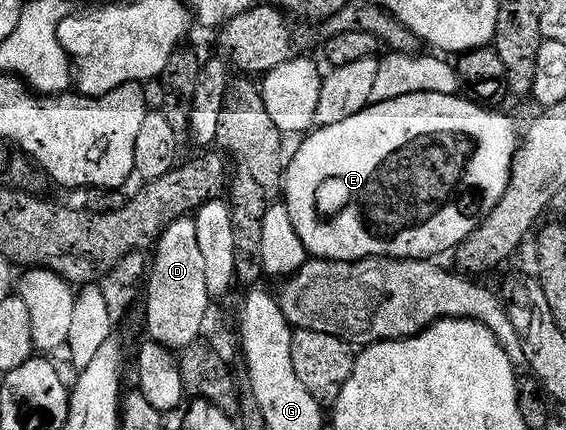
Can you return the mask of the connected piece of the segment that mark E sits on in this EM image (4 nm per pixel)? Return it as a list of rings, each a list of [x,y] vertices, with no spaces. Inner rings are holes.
[[[410,93],[404,97],[398,97],[397,99],[389,99],[388,101],[377,101],[362,109],[357,115],[349,115],[349,119],[341,119],[341,123],[333,123],[332,125],[318,126],[314,131],[308,132],[306,136],[302,138],[303,141],[299,145],[299,150],[295,154],[290,154],[289,160],[285,165],[285,176],[282,181],[281,196],[282,200],[287,206],[289,211],[289,219],[293,221],[293,227],[297,231],[297,235],[301,239],[301,243],[307,248],[308,254],[312,258],[320,261],[360,261],[366,257],[396,257],[397,259],[417,259],[422,261],[424,259],[438,258],[438,253],[447,253],[450,251],[458,250],[462,245],[463,240],[469,236],[470,233],[476,229],[480,221],[484,217],[487,217],[492,211],[493,207],[497,207],[497,203],[501,199],[501,195],[505,195],[505,191],[509,187],[509,179],[511,178],[511,168],[513,167],[513,159],[515,158],[515,152],[519,149],[519,142],[521,140],[520,134],[515,134],[515,125],[507,117],[502,117],[499,113],[491,113],[490,108],[484,107],[474,100],[468,99],[463,95],[456,95],[450,97],[449,95],[437,95],[436,93]]]

